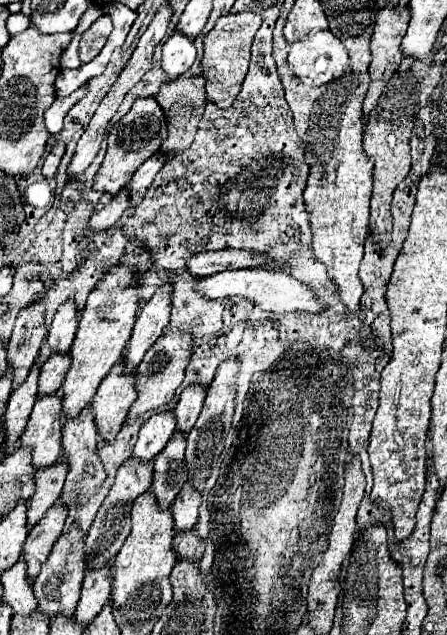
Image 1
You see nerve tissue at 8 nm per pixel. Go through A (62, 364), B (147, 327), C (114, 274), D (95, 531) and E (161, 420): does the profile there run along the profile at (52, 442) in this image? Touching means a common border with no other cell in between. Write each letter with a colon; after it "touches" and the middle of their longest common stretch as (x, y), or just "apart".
A: touches (49, 392)
B: apart
C: touches (61, 404)
D: apart
E: apart

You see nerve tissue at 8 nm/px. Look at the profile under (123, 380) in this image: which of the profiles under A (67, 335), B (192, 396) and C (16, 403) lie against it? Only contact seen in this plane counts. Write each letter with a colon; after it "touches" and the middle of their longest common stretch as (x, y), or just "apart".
A: apart
B: apart
C: apart

